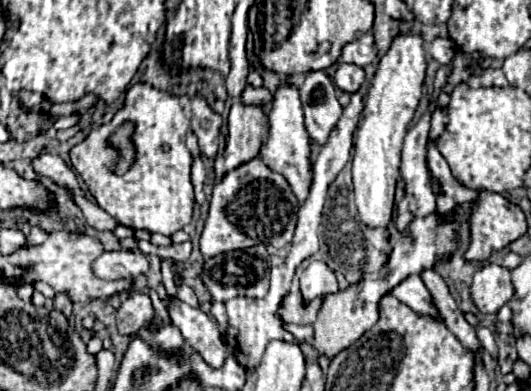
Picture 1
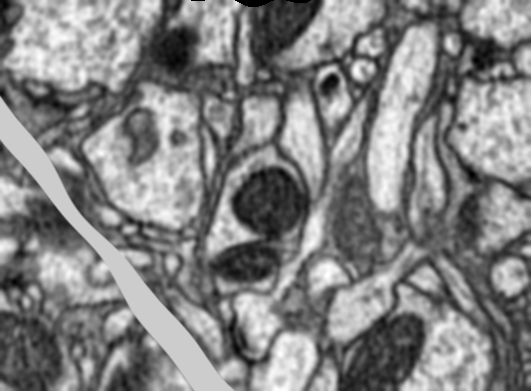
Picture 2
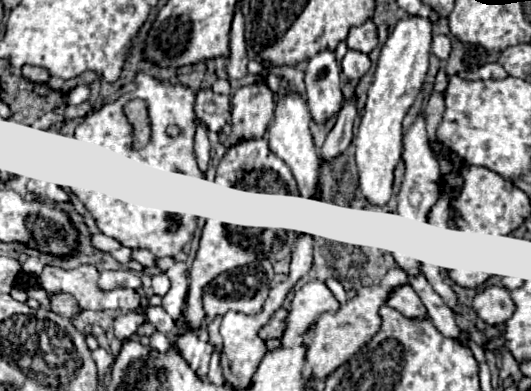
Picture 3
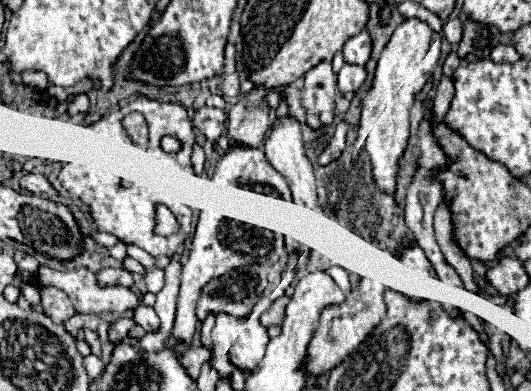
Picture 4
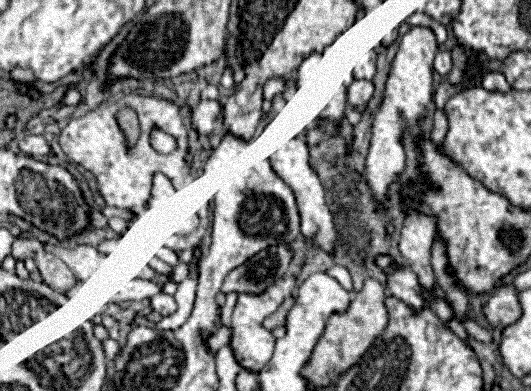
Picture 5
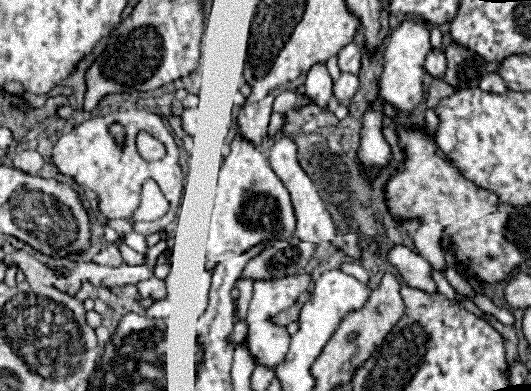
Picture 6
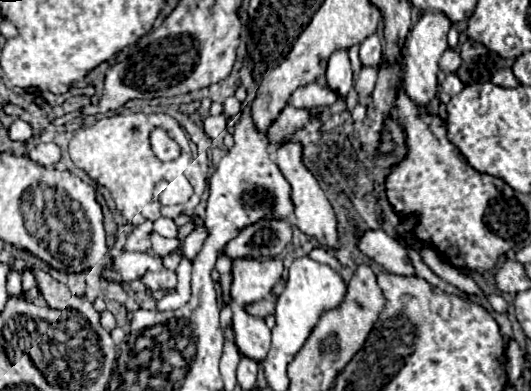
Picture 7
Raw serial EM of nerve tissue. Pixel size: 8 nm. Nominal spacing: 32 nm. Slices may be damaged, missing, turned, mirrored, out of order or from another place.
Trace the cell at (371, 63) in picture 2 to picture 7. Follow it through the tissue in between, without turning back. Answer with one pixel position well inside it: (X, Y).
(366, 82)

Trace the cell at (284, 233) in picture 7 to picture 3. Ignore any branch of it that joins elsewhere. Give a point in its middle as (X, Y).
(245, 290)

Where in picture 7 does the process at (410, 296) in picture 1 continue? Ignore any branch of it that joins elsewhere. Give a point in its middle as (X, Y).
(378, 244)

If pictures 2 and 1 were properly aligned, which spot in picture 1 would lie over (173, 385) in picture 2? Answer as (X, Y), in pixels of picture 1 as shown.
(191, 371)

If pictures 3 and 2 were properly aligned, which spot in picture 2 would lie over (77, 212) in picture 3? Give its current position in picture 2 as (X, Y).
(88, 182)

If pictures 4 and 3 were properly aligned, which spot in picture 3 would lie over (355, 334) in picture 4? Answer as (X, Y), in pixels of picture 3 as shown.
(351, 343)

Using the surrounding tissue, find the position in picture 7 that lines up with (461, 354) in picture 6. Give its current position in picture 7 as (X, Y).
(455, 343)

